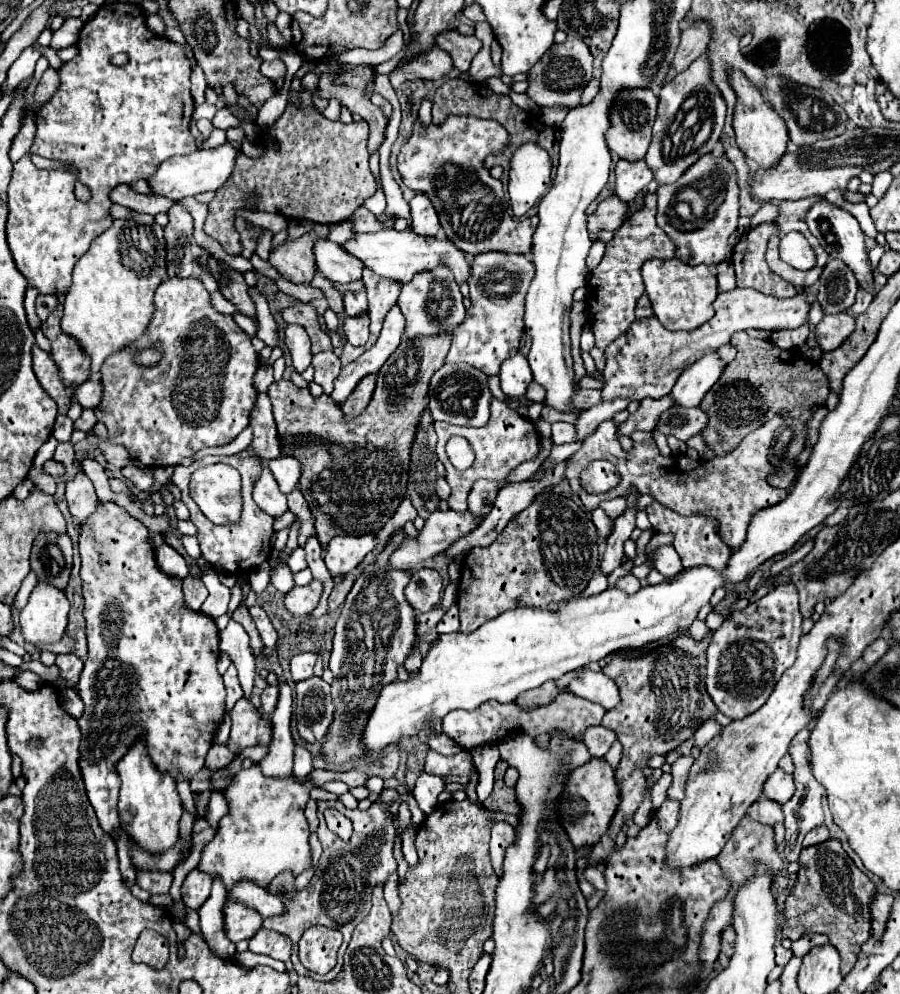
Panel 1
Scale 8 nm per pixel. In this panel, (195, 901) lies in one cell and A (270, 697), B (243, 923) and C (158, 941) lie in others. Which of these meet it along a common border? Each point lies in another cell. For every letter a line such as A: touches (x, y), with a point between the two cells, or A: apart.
A: apart
B: apart
C: apart

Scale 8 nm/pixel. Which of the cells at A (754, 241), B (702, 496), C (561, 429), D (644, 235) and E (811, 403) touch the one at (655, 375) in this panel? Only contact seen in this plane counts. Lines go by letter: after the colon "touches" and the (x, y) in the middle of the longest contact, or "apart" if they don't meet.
A: touches (766, 294)
B: touches (595, 428)
C: touches (575, 432)
D: touches (619, 335)
E: touches (736, 332)

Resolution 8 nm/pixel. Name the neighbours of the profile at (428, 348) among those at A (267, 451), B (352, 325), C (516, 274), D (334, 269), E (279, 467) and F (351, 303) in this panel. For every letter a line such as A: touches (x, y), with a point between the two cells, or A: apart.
A: touches (275, 423)
B: apart
C: touches (450, 345)
D: apart
E: touches (298, 463)
F: apart

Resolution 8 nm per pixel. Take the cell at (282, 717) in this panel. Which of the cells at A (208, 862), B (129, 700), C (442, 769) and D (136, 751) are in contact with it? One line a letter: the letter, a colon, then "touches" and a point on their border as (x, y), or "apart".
A: touches (273, 777)
B: apart
C: apart
D: apart

